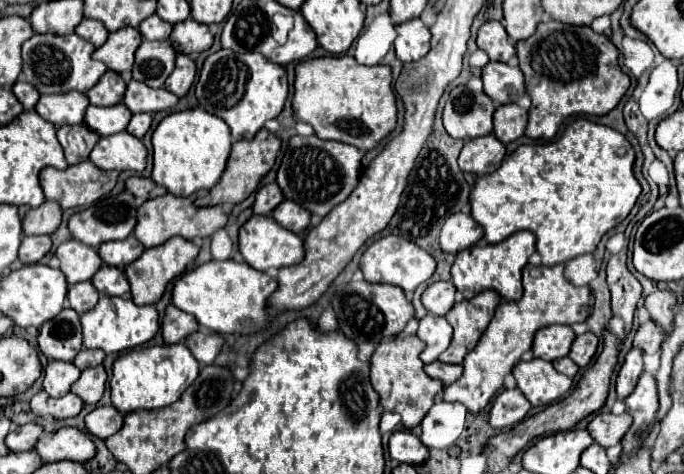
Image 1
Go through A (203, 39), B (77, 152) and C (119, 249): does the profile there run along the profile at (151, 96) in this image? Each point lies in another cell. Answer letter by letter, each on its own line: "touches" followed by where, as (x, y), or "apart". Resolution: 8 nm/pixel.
A: apart
B: apart
C: apart

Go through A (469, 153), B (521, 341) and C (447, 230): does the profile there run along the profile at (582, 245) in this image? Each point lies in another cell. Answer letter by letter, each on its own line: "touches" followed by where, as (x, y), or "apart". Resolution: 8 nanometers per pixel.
A: touches (495, 170)
B: touches (553, 265)
C: touches (478, 224)

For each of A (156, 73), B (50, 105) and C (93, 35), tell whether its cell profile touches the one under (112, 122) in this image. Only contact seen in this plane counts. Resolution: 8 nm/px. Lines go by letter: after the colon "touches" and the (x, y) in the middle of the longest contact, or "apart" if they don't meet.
A: apart
B: touches (85, 114)
C: apart

